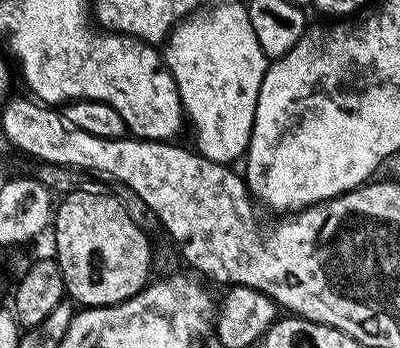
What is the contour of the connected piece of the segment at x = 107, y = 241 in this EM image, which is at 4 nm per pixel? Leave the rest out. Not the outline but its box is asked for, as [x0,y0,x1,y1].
[51,189,153,309]

